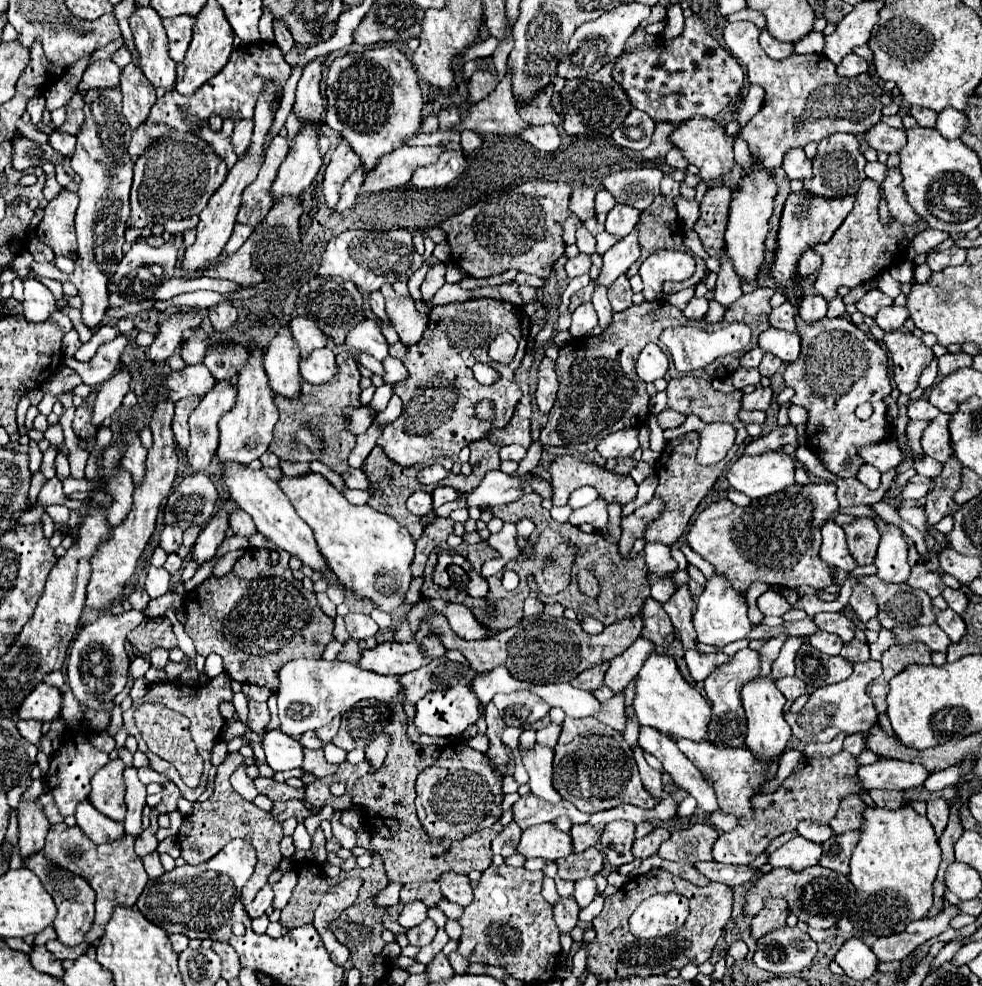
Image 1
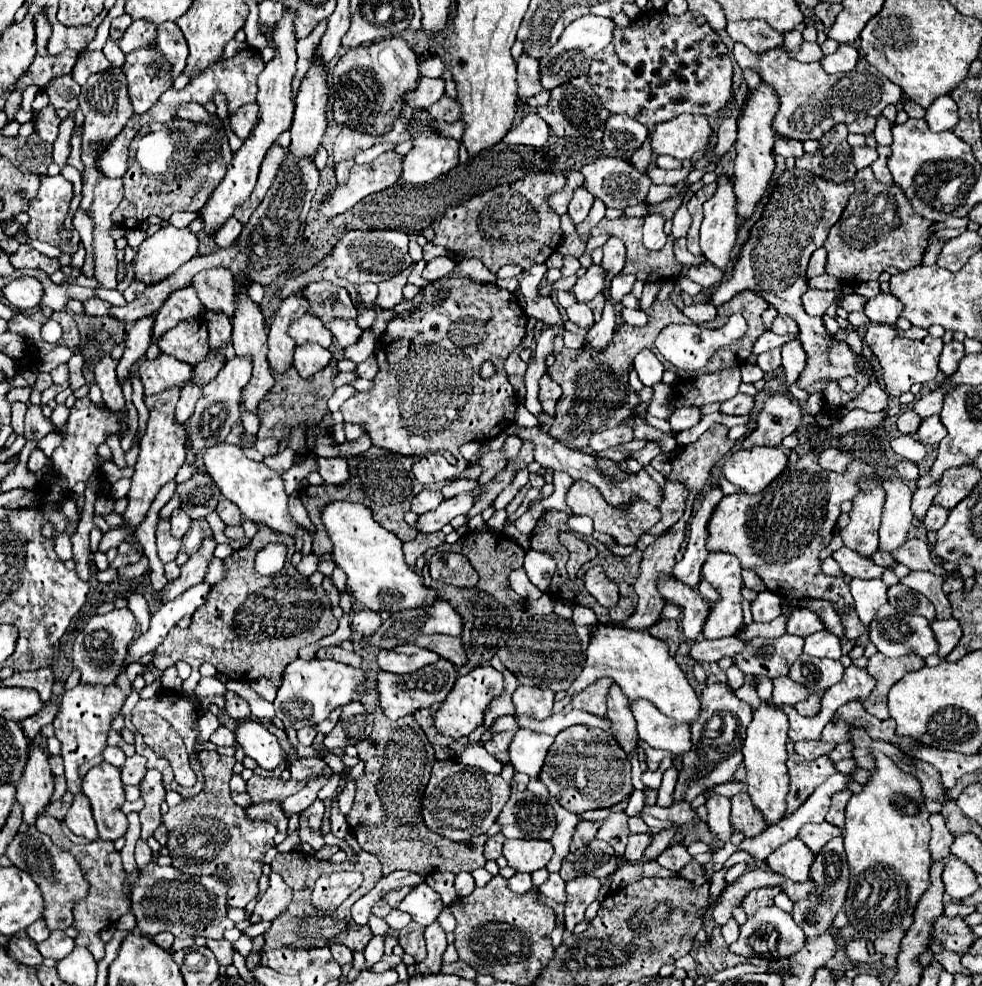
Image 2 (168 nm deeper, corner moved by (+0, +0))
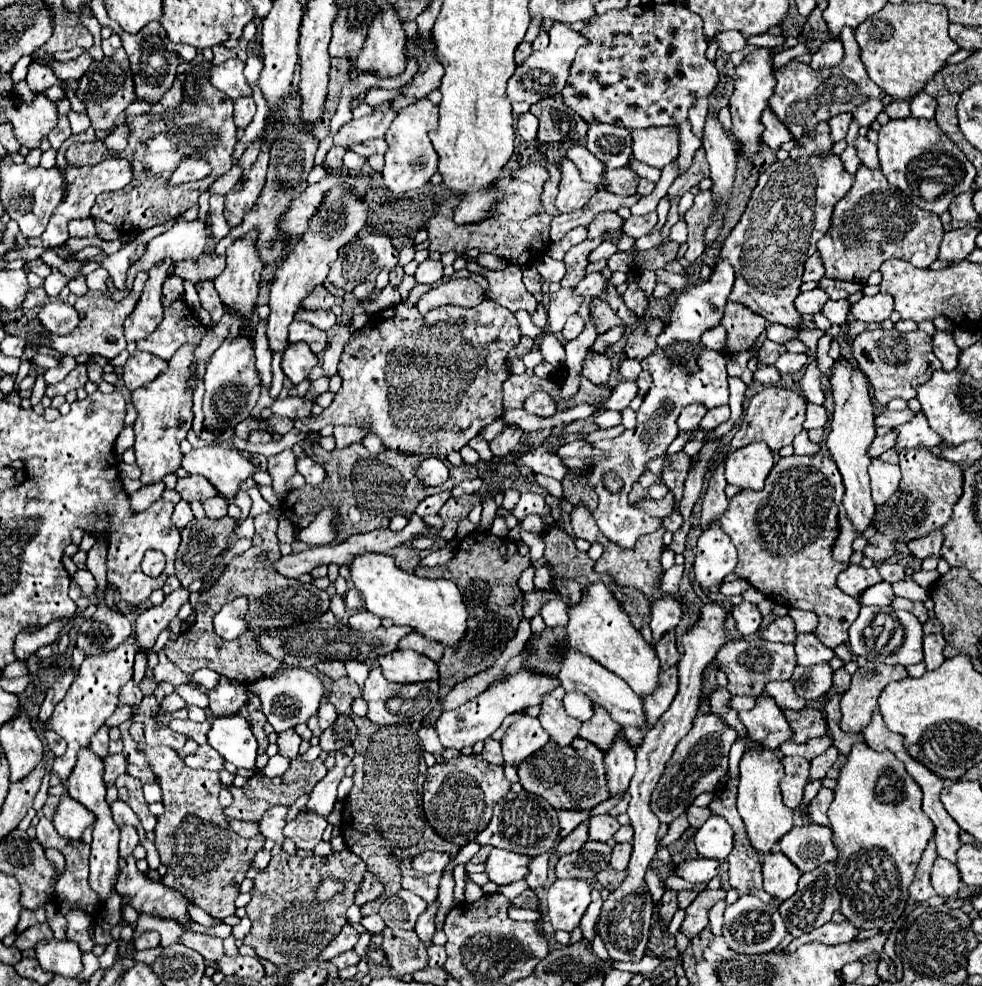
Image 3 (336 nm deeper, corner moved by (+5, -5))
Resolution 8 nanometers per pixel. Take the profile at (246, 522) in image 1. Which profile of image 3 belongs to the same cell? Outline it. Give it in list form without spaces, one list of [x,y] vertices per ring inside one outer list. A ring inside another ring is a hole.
[[[213,496],[213,498],[205,500],[203,508],[205,508],[207,518],[211,518],[211,520],[221,520],[227,514],[227,502],[221,500],[221,496]]]

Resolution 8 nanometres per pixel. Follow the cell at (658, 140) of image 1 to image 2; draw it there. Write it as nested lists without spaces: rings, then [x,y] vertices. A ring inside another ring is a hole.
[[[646,141],[642,149],[638,149],[638,151],[634,151],[634,153],[632,153],[630,163],[632,163],[632,167],[634,167],[634,169],[638,169],[638,171],[646,173],[646,171],[648,171],[648,167],[650,167],[650,163],[652,163],[652,157],[654,157],[654,153],[650,151],[650,143]]]

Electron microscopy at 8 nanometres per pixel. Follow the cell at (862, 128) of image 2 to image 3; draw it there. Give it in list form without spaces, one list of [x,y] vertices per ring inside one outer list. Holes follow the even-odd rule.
[[[839,114],[839,116],[833,116],[833,118],[829,120],[833,142],[845,140],[845,136],[847,136],[847,130],[849,130],[849,124],[851,124],[851,122],[853,122],[853,116],[851,116],[851,114]]]

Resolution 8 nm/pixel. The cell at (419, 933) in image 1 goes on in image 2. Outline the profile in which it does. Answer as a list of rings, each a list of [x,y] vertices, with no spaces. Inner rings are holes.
[[[408,923],[404,929],[400,929],[398,933],[398,943],[404,949],[404,953],[412,955],[416,963],[422,963],[426,959],[426,945],[422,939],[422,931],[426,927],[422,927],[420,923]]]

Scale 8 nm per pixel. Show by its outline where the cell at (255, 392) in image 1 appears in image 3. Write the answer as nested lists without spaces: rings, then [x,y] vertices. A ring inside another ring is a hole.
[[[249,232],[245,238],[237,240],[227,250],[227,268],[217,280],[213,280],[217,294],[225,308],[241,308],[245,312],[245,324],[249,324],[255,314],[259,280],[261,280],[261,262],[255,252],[257,232]]]

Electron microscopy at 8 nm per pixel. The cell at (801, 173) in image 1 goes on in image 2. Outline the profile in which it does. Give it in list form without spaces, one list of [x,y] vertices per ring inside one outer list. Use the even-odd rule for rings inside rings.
[[[776,135],[776,143],[774,143],[774,153],[782,155],[782,157],[802,157],[804,155],[804,149],[802,149],[802,143],[796,141],[796,139],[788,139],[788,137],[782,137],[782,135]]]

